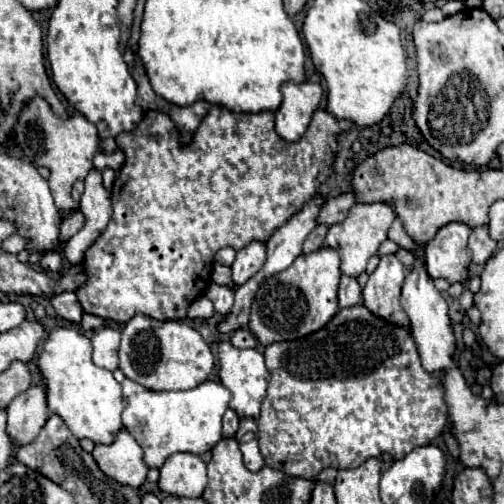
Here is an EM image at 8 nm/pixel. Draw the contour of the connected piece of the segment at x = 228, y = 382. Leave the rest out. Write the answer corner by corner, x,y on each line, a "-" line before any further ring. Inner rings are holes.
220,341
218,343
218,357
220,357
220,381
222,385
232,393
230,407
244,417
260,417
260,405
266,397
268,381
270,381
270,371
264,363
264,355
258,349
238,349
230,341

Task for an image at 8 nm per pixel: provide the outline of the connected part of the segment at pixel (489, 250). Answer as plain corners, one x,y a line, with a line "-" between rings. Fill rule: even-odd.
482,225
482,227
472,229
468,247
470,247
470,251
472,251
472,261
478,263
478,265
484,265
486,259
496,251
498,245
490,239
490,235
488,235
488,227

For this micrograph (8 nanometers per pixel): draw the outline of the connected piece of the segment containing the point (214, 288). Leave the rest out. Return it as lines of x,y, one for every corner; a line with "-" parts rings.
212,283
206,289
206,297
214,303
214,309
222,315
228,315
234,307
234,291
230,287
222,287
222,285

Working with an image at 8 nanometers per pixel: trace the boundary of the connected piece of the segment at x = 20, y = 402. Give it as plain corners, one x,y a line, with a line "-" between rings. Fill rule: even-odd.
40,383
20,393
6,407
6,413
8,413
8,433
16,441
16,445
20,447
34,441
50,417
46,385

